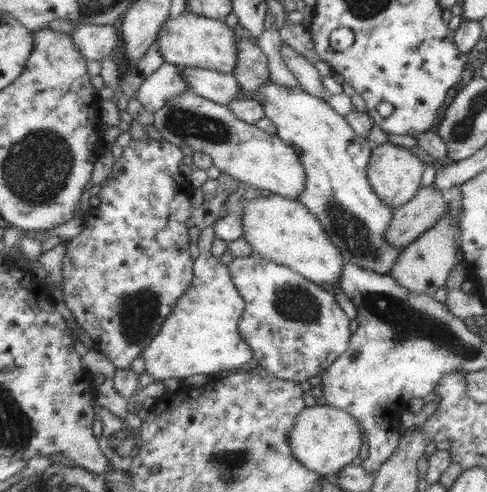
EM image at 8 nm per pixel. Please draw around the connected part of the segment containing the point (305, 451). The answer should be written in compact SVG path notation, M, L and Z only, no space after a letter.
M327 405L303 407L295 416L293 428L287 434L291 455L305 468L319 473L321 476L338 472L343 466L350 464L361 448L361 427L351 415Z

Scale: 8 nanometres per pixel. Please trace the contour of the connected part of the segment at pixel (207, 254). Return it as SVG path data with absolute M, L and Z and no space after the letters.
M217 220L196 233L195 244L198 256L193 262L194 276L191 286L165 320L159 335L141 354L145 357L145 368L154 380L183 380L193 374L217 375L217 370L239 370L239 366L253 359L251 347L239 335L237 322L245 308L245 300L237 292L226 264L219 263L219 257L211 253L214 239L213 225Z

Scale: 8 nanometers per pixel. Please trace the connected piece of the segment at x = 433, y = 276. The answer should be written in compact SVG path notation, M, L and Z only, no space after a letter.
M447 208L447 212L433 223L431 228L427 228L423 234L415 238L415 241L400 250L399 256L389 270L391 272L389 276L409 291L433 295L439 286L446 284L450 274L449 270L454 266L453 262L458 244L458 219L451 219L449 208Z

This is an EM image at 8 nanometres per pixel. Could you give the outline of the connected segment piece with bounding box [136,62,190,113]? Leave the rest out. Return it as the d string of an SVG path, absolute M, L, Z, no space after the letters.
M164 62L136 89L136 98L148 112L155 113L167 106L169 98L190 91L187 84L182 66Z

